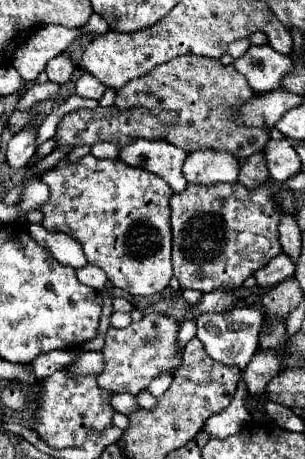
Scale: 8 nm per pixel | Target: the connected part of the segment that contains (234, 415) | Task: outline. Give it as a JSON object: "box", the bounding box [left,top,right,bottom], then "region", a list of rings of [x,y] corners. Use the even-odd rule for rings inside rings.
{"box":[205,377,251,439],"region":[[[243,377],[237,383],[237,391],[229,403],[229,407],[225,407],[223,411],[215,413],[213,417],[207,419],[205,423],[205,433],[209,433],[211,437],[219,437],[225,439],[227,435],[231,435],[233,431],[243,429],[247,423],[251,423],[251,413],[245,409],[245,397],[247,397],[247,385],[243,381]]]}

